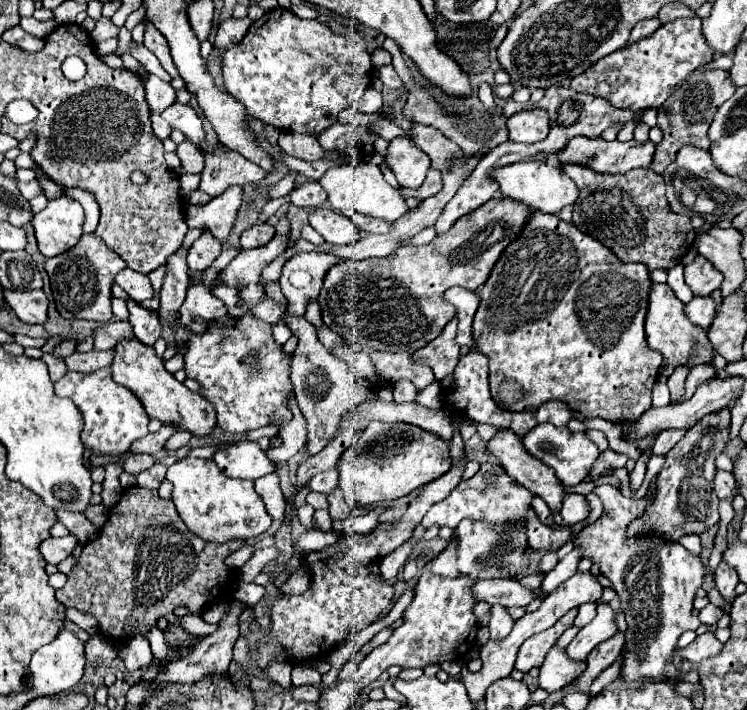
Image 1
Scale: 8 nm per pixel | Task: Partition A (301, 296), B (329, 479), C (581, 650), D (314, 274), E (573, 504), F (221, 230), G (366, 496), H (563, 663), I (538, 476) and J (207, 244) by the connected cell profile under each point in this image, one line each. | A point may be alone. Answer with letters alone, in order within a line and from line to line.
A D
B
C
E
F
G
H
I
J

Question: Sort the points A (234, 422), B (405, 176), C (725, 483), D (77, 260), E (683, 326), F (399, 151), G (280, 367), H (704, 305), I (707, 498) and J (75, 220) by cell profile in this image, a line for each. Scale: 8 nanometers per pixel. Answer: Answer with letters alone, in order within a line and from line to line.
A G
B F
C
D
E
H
I
J

